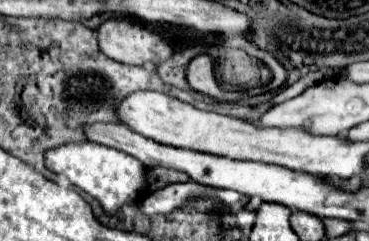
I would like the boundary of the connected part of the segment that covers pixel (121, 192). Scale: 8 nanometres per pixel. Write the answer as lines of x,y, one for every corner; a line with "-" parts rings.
69,143
45,153
45,167
53,173
63,173
67,179
95,197
105,211
113,213
125,203
133,203
141,197
141,189
145,187
145,165
135,157
99,145
99,143

